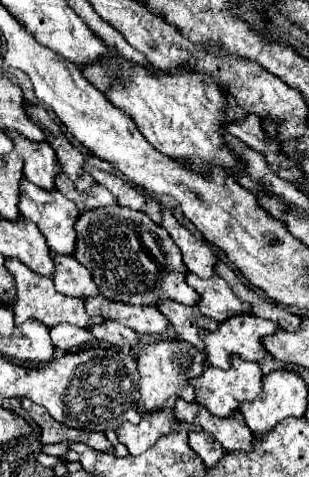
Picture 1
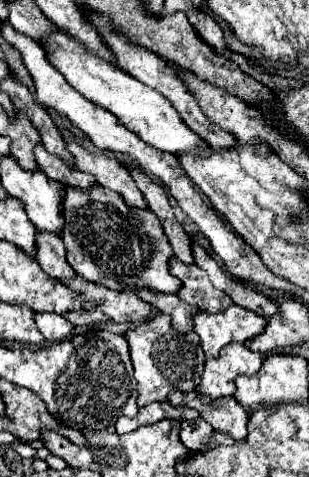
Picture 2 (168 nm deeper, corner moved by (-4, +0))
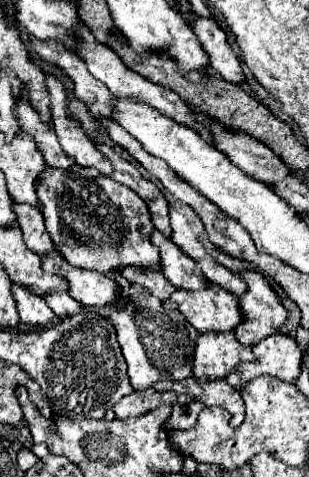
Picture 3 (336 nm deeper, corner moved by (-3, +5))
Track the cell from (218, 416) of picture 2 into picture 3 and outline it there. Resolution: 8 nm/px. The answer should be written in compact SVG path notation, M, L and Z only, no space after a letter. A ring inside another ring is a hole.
M185 379L185 381L159 381L153 385L159 393L163 391L177 391L177 393L185 393L191 399L201 401L205 407L217 405L223 407L231 413L231 427L239 427L243 423L245 417L245 405L241 399L241 393L233 387L229 387L229 383L225 379L217 379L217 381L207 381L207 379Z

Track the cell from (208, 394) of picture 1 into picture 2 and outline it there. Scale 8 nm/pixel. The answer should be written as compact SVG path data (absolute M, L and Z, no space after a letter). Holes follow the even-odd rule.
M240 342L228 344L220 350L216 358L208 358L204 362L204 372L200 376L198 392L210 398L232 396L236 390L236 376L238 374L254 374L262 364L262 354L252 352Z

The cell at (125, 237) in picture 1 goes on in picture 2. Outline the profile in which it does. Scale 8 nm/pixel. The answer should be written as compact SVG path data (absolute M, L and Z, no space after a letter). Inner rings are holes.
M92 184L90 188L68 186L62 202L62 216L64 228L60 238L66 246L68 264L78 276L118 292L150 288L164 294L176 294L180 288L180 280L168 272L168 260L172 258L170 242L158 218L148 208L132 208L118 192L110 192L100 184Z

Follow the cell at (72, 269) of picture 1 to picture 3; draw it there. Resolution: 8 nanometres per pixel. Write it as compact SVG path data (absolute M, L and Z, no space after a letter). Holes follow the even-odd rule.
M13 205L15 213L17 213L17 221L19 227L23 231L23 239L25 245L37 253L37 255L47 255L47 253L55 253L53 241L49 239L49 231L45 231L45 223L43 223L43 215L37 207L29 207L29 205Z

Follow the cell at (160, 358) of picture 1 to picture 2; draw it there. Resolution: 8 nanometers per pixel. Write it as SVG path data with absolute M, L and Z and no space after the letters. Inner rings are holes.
M156 314L152 320L128 330L126 334L134 378L138 382L138 406L166 400L172 390L190 390L192 382L202 374L204 352L196 332L178 332L172 328L166 314Z

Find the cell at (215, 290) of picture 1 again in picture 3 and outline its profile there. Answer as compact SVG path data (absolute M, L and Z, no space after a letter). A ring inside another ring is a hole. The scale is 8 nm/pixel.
M153 231L151 243L159 249L161 265L163 265L161 271L165 275L165 279L169 279L177 289L187 289L187 291L195 289L197 291L197 289L205 289L211 285L201 275L197 263L193 263L193 259L189 259L171 239L167 239L159 231Z

